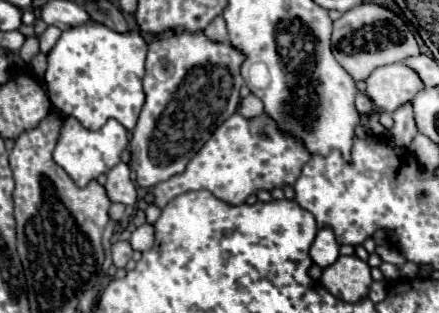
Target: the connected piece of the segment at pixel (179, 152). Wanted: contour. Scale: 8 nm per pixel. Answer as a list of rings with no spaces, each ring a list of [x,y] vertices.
[[[167,29],[149,43],[147,63],[145,63],[145,105],[141,109],[139,121],[131,133],[131,169],[137,173],[139,187],[155,187],[161,181],[171,179],[185,171],[187,163],[199,153],[199,149],[209,141],[213,131],[227,121],[239,107],[241,95],[239,89],[243,85],[243,77],[239,73],[245,53],[233,47],[229,41],[211,41],[203,31],[183,31],[175,33],[175,29]]]

